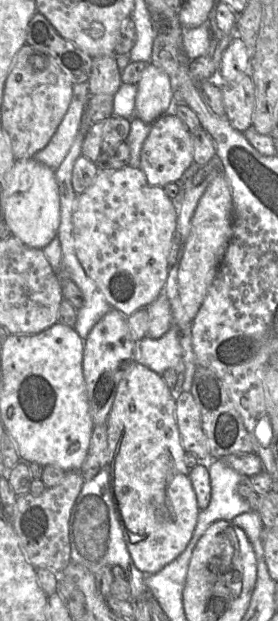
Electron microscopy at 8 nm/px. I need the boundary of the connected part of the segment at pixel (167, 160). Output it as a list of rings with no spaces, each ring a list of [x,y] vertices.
[[[163,114],[150,125],[141,149],[139,168],[150,184],[163,187],[170,182],[177,182],[194,162],[193,140],[187,126],[174,114]]]

